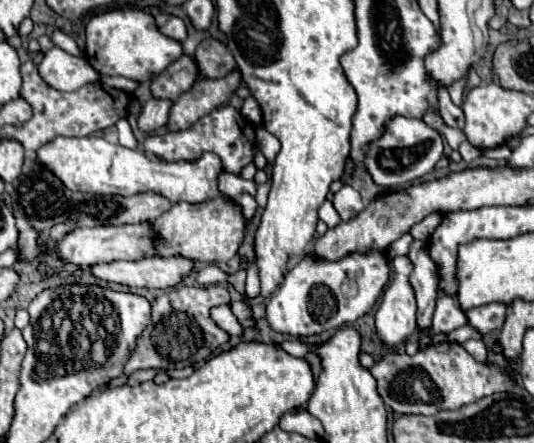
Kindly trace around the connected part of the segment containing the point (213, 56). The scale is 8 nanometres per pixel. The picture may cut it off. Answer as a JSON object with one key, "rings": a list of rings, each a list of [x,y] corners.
{"rings":[[[210,37],[204,39],[196,47],[194,59],[196,59],[198,73],[202,79],[218,79],[218,77],[224,77],[236,69],[234,57],[226,49],[226,45],[222,45],[216,39],[210,39]]]}

